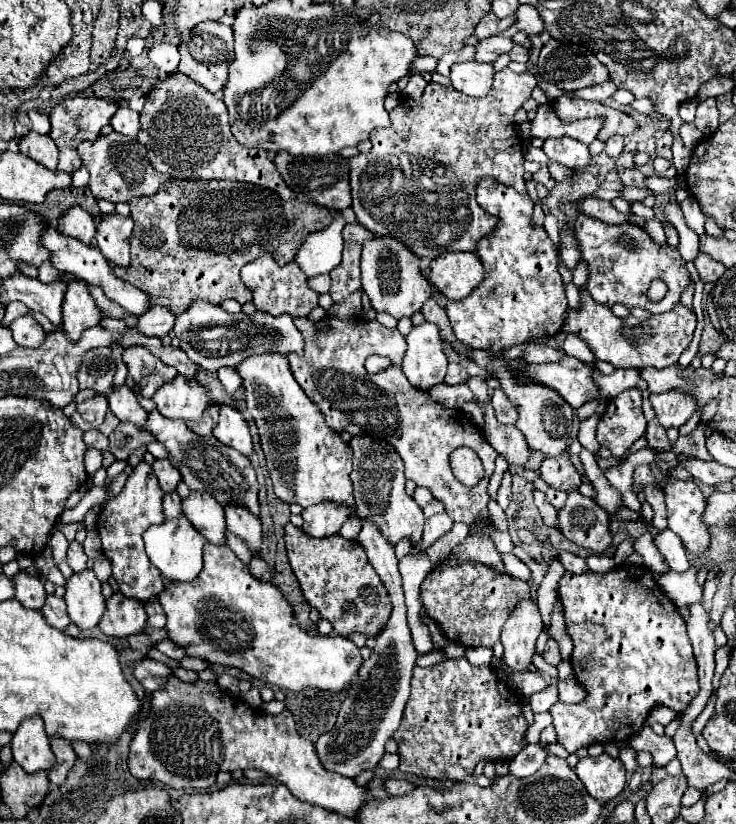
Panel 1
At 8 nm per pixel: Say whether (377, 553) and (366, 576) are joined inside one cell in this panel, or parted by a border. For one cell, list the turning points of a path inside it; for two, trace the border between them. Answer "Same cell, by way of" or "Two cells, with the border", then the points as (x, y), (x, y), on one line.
Two cells, with the border (357, 542), (366, 550), (368, 561), (378, 572), (382, 583), (388, 590), (391, 601), (391, 615), (389, 620), (387, 620), (387, 625), (375, 637)

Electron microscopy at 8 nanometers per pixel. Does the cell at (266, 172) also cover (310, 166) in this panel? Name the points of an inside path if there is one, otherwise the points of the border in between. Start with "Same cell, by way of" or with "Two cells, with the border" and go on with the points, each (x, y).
Two cells, with the border (273, 161), (278, 173), (286, 182), (286, 185), (294, 191), (297, 198)

